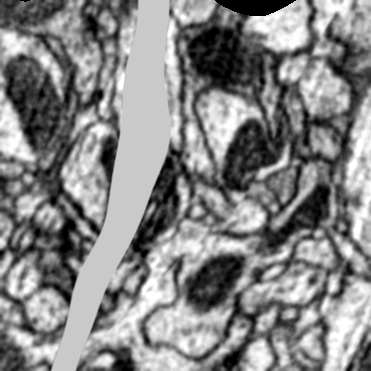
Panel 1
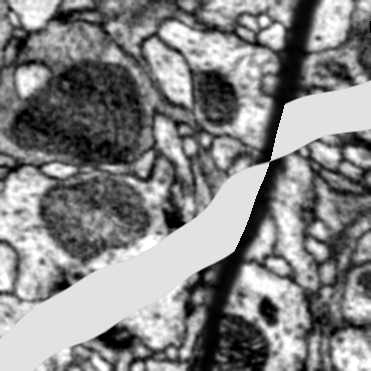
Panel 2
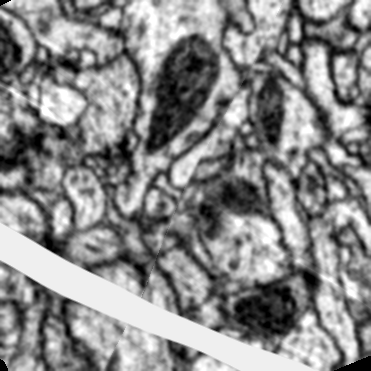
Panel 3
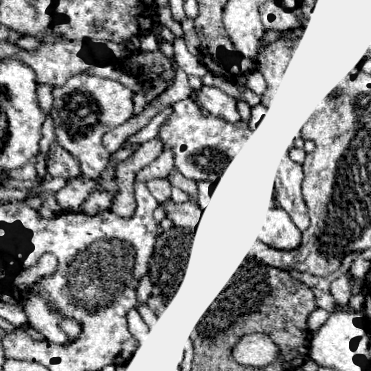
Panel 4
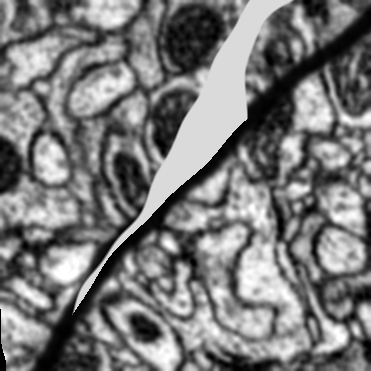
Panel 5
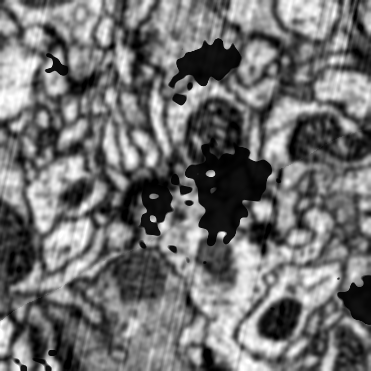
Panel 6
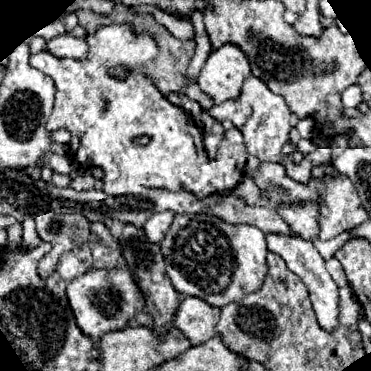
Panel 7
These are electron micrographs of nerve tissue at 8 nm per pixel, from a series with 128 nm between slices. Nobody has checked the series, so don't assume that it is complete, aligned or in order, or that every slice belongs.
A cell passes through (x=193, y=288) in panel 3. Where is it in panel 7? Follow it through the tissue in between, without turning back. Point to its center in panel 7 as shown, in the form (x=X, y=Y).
(x=130, y=353)

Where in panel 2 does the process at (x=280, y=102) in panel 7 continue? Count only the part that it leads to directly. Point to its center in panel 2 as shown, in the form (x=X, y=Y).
(x=227, y=70)

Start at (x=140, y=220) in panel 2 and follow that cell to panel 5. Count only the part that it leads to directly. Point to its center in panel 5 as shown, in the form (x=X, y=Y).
(x=256, y=279)

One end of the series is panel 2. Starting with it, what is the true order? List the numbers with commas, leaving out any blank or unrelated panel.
2, 4, 6, 7, 5, 1, 3

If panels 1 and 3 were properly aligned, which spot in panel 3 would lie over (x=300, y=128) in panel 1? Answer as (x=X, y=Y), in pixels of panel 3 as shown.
(x=172, y=241)

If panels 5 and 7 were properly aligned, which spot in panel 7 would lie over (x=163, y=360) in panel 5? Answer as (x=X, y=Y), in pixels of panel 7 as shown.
(x=20, y=80)

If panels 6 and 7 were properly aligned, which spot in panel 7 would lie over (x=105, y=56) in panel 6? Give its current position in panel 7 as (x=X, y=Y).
(x=334, y=258)

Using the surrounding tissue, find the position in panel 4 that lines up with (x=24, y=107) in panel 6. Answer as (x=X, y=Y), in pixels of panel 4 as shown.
(x=273, y=80)

